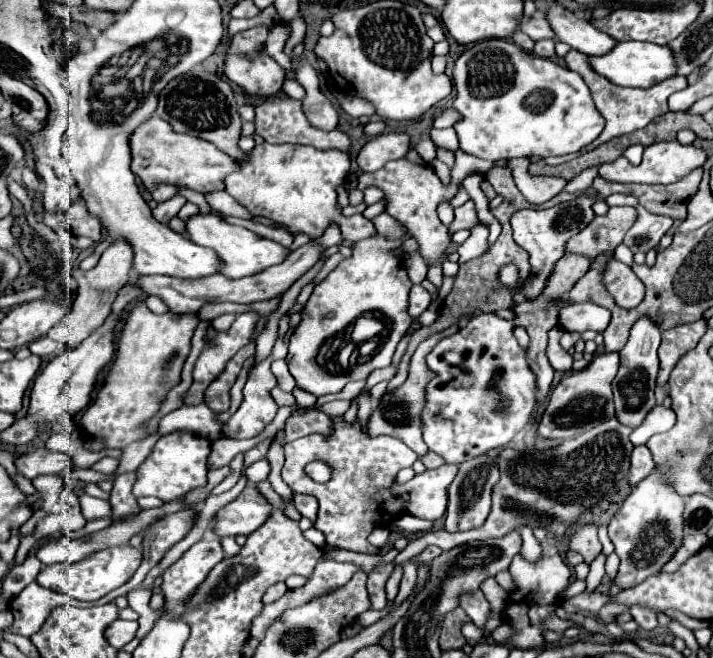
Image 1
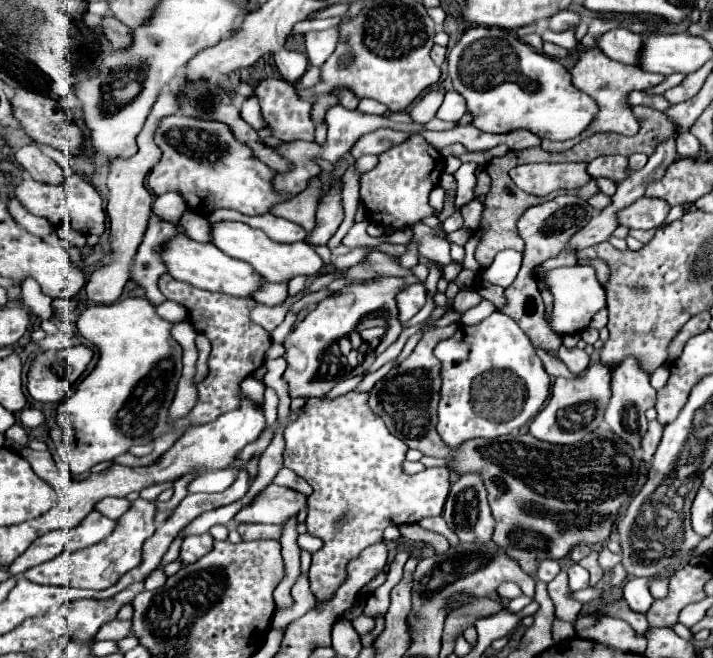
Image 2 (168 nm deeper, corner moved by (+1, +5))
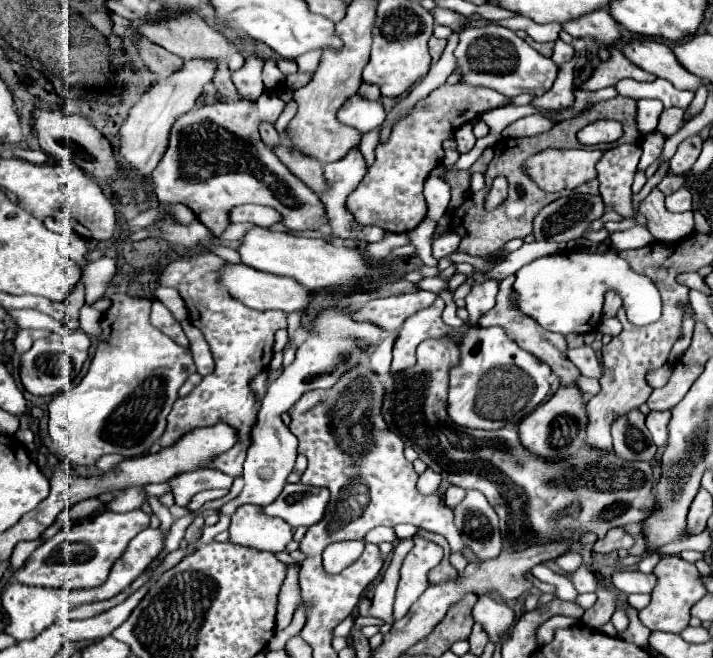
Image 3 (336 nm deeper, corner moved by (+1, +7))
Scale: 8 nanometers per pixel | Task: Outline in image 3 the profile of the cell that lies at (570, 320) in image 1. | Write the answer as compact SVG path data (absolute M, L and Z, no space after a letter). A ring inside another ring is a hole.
M564 250L560 254L552 256L542 256L532 260L530 264L522 266L516 272L516 282L514 282L514 292L518 296L518 308L534 318L542 328L558 334L588 334L598 328L598 320L602 316L602 302L604 302L604 292L606 290L616 290L620 294L623 307L626 310L628 320L638 326L645 326L650 322L656 322L660 318L660 292L658 288L642 274L636 274L626 260L622 260L614 250L608 250L604 254L588 252L588 250Z

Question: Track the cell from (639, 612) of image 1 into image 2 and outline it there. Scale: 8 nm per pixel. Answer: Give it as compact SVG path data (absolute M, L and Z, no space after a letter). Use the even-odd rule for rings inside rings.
M632 578L630 582L626 582L624 600L634 612L646 612L654 602L648 590L648 578Z

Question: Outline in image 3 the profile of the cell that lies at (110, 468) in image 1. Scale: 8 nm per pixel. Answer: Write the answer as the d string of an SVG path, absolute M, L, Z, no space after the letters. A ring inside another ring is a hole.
M106 294L106 298L110 298L112 304L100 322L104 336L98 338L98 348L90 362L88 374L76 388L64 394L60 392L48 404L50 438L70 462L80 466L92 466L102 454L110 452L122 454L124 458L134 458L148 452L148 446L152 446L166 430L166 416L178 398L178 388L190 374L196 372L190 352L150 324L148 314L152 300L134 298L128 294Z

